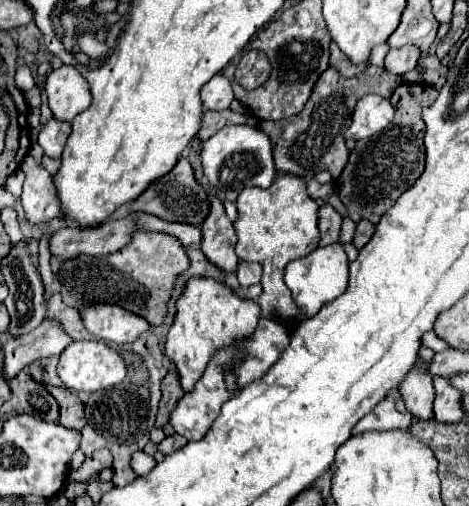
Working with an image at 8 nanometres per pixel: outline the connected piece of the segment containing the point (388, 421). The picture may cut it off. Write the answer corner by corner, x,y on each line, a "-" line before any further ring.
385,398
383,404
377,404
373,412
363,416
355,426
353,434
361,434
365,430
395,430
395,428
409,428
413,422
411,414
401,414
395,410
393,400

